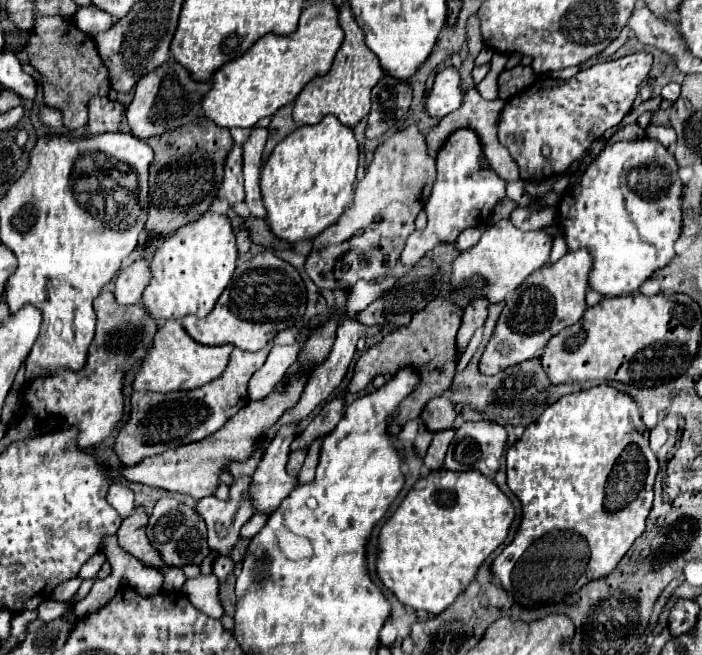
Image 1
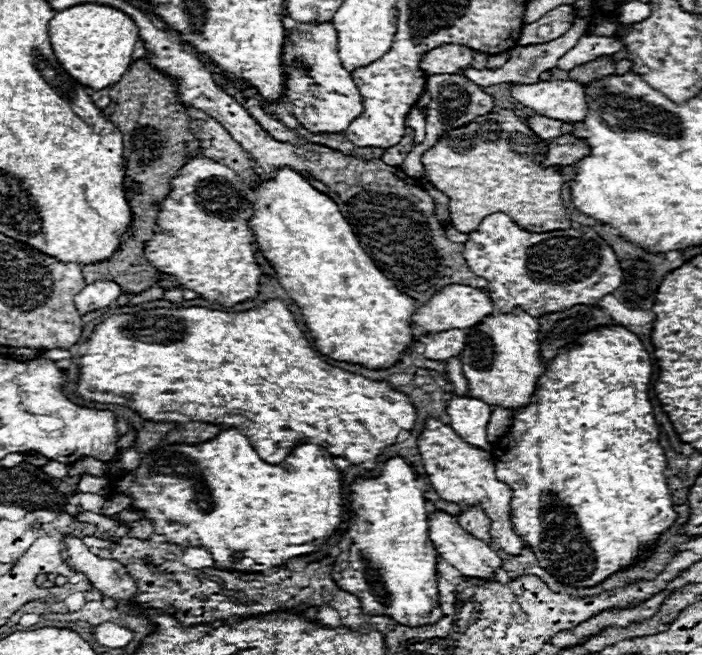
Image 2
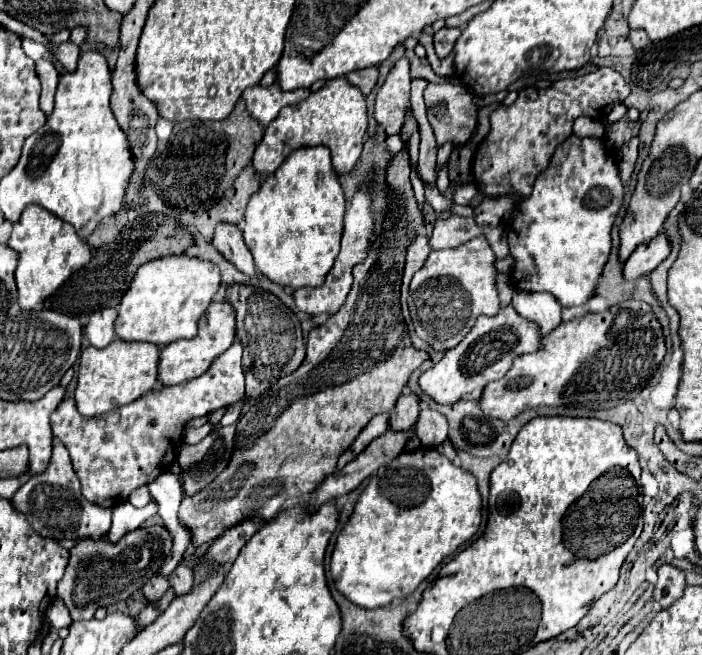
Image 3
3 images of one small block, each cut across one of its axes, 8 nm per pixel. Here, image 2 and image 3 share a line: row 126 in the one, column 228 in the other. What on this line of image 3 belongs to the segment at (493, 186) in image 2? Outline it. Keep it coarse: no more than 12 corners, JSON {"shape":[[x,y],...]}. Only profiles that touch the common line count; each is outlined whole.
{"shape":[[408,148],[388,214],[306,358],[250,402],[186,556],[328,476],[428,358],[400,286],[424,224]]}

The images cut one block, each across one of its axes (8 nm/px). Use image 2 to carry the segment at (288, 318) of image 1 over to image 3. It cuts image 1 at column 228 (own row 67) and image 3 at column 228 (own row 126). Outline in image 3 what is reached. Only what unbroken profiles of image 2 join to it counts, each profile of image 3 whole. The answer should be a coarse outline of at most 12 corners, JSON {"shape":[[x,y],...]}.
{"shape":[[228,302],[210,304],[192,340],[160,350],[158,382],[176,386],[208,370],[236,338]]}

